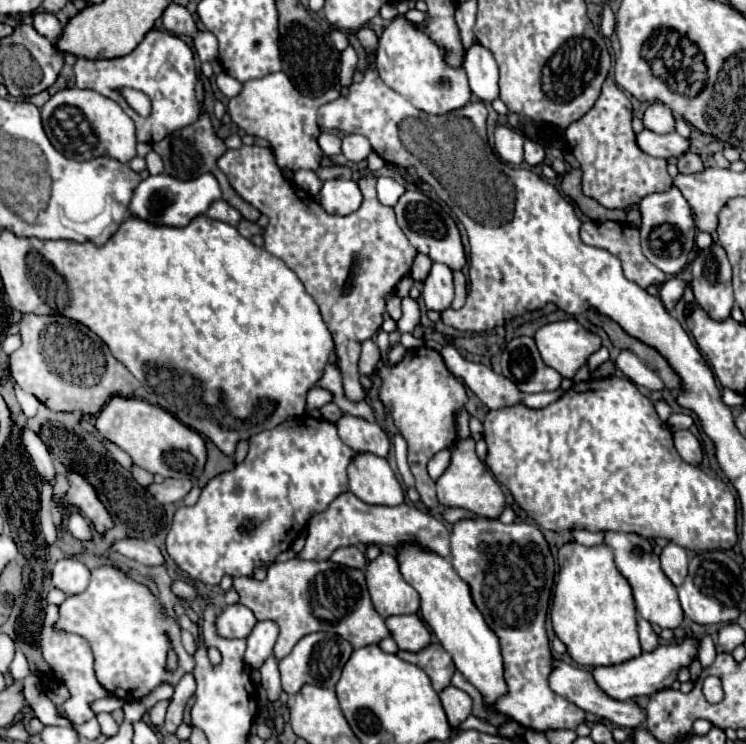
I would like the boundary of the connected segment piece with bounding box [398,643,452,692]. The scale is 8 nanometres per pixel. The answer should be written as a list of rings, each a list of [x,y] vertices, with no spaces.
[[[431,643],[430,646],[422,648],[420,652],[404,652],[404,650],[400,650],[398,656],[402,660],[422,668],[430,676],[432,686],[434,686],[436,692],[446,688],[450,684],[450,680],[452,680],[452,672],[448,672],[448,654],[440,644]]]

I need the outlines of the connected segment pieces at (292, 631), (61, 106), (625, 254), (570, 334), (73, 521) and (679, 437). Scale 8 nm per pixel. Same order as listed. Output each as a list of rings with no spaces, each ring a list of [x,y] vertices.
[[[292,558],[288,562],[274,562],[262,582],[238,576],[234,578],[234,588],[240,594],[240,604],[248,606],[258,620],[274,620],[280,626],[280,636],[274,646],[274,656],[278,660],[286,658],[296,642],[312,632],[340,634],[354,650],[368,644],[380,644],[390,636],[384,620],[370,602],[364,572],[330,560],[306,562],[302,558]]]
[[[80,88],[56,92],[42,106],[42,124],[52,146],[70,160],[90,160],[94,156],[110,156],[120,162],[130,162],[136,156],[136,134],[130,116],[110,98]]]
[[[584,222],[580,228],[580,238],[582,242],[586,242],[588,246],[596,246],[602,250],[608,250],[610,254],[618,256],[624,268],[624,276],[632,282],[636,282],[640,288],[648,288],[648,286],[660,286],[666,276],[648,262],[648,258],[642,254],[640,250],[640,236],[638,236],[638,228],[636,226],[628,226],[628,224],[620,224],[620,222]]]
[[[576,320],[544,324],[536,330],[534,342],[544,364],[560,372],[564,378],[572,378],[588,356],[602,346],[600,338],[584,330]]]
[[[72,512],[66,520],[66,528],[68,532],[76,538],[76,540],[90,540],[92,538],[92,528],[90,528],[90,522],[78,514],[78,512]]]
[[[690,430],[674,432],[674,446],[684,462],[694,466],[702,462],[702,442]]]

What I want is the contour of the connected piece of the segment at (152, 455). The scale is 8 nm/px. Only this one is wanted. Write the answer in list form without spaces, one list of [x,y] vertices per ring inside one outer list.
[[[112,396],[98,412],[94,426],[104,438],[130,454],[136,466],[148,470],[150,474],[160,474],[164,478],[188,478],[196,482],[204,470],[206,444],[202,436],[196,434],[196,430],[184,426],[164,408],[152,406],[146,400]]]

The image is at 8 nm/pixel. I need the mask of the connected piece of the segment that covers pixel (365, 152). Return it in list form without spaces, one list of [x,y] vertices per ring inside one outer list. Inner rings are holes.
[[[350,134],[342,138],[342,154],[350,160],[350,162],[362,162],[370,156],[372,146],[368,142],[368,138],[358,136],[358,134]]]

